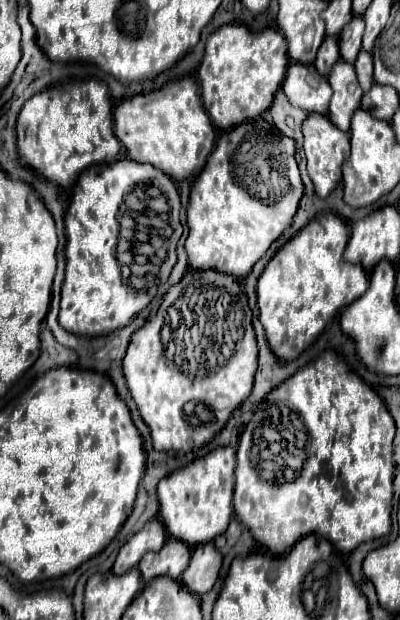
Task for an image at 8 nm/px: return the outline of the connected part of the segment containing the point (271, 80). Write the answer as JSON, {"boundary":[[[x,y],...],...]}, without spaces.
{"boundary":[[[221,26],[221,30],[209,36],[199,66],[201,98],[211,122],[221,130],[229,130],[267,112],[273,104],[275,92],[281,88],[287,66],[287,46],[281,32],[273,28],[249,32],[245,26]]]}

